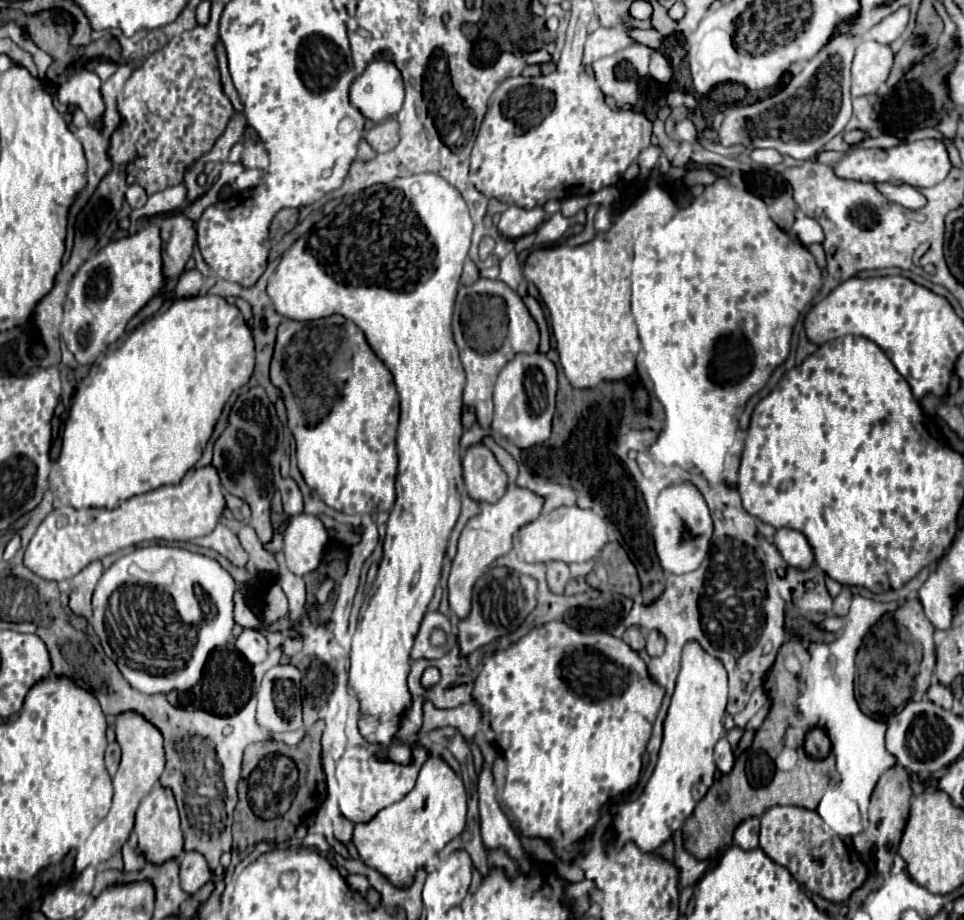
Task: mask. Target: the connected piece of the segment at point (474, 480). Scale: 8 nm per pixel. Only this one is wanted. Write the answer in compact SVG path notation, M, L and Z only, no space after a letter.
M473 445L463 455L463 479L475 501L497 503L507 489L507 475L485 445Z

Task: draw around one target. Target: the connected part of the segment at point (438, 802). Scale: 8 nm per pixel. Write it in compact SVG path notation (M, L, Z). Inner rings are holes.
M429 755L419 769L415 787L395 805L381 809L371 821L357 823L351 841L367 867L377 869L393 885L411 885L417 869L463 831L465 815L467 793L461 777L441 757Z

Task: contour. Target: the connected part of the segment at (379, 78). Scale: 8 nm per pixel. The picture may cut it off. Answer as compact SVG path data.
M383 53L375 55L365 71L351 83L351 105L367 119L379 123L399 113L405 97L403 77L393 61Z

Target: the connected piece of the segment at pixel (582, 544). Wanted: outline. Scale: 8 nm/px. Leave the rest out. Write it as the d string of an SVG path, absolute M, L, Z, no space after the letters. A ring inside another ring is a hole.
M559 507L551 513L541 513L533 523L525 525L517 533L515 551L527 563L549 563L549 561L563 561L563 563L585 563L597 557L597 553L607 545L607 523L599 517L593 509L573 507Z

